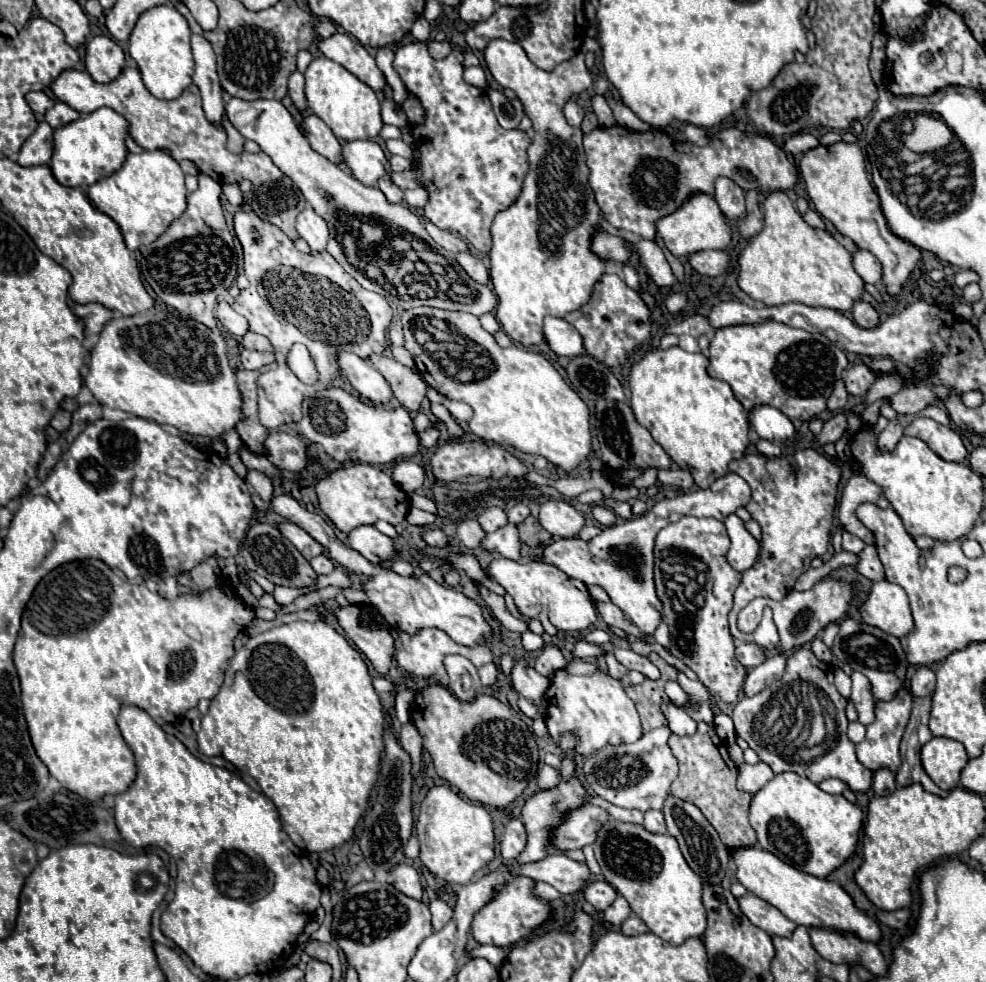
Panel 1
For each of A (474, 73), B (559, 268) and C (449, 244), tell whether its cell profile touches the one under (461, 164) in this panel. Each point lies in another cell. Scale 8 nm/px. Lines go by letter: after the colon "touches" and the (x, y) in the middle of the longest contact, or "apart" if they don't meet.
A: touches (471, 84)
B: touches (516, 197)
C: touches (451, 231)

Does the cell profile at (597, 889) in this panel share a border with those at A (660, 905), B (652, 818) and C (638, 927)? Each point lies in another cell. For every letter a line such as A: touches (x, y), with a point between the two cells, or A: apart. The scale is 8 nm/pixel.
A: touches (610, 885)
B: apart
C: apart

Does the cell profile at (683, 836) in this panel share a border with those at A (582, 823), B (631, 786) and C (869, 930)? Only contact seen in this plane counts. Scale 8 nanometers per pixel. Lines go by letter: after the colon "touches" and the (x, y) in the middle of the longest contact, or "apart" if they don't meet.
A: apart
B: touches (664, 801)
C: touches (728, 858)

